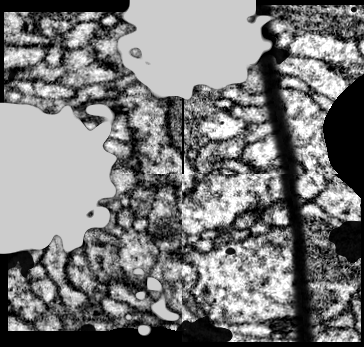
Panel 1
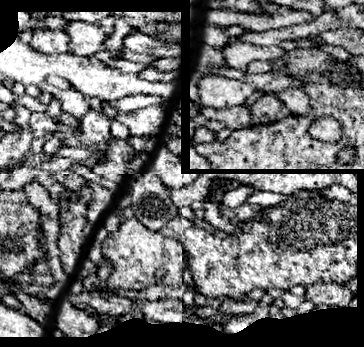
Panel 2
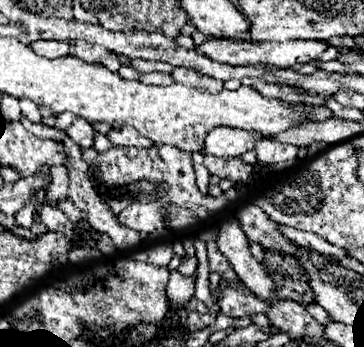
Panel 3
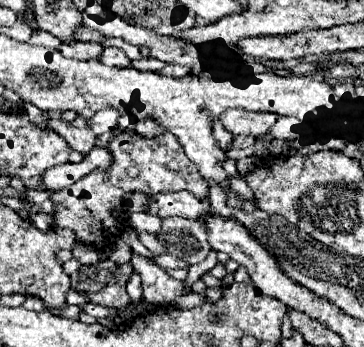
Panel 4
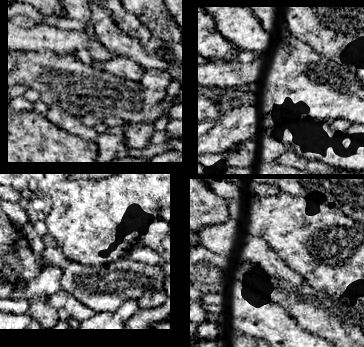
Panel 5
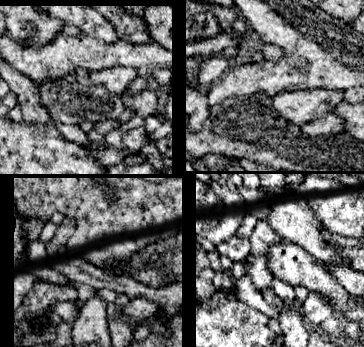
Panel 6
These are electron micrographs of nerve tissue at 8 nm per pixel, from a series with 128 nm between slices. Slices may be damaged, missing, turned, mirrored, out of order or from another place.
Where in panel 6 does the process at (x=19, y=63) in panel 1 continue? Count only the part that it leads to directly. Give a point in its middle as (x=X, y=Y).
(x=115, y=80)

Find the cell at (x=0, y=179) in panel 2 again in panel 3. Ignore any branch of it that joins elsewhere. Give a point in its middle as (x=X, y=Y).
(x=9, y=200)

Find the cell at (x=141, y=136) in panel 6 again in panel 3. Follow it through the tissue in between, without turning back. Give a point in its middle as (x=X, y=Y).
(x=82, y=133)

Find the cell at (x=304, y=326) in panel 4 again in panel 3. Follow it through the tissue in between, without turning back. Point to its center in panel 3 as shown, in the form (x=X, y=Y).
(x=290, y=318)

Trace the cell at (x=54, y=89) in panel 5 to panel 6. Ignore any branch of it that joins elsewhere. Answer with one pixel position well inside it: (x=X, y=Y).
(x=66, y=100)

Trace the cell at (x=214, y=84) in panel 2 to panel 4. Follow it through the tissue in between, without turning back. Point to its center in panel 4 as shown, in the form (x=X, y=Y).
(x=236, y=121)

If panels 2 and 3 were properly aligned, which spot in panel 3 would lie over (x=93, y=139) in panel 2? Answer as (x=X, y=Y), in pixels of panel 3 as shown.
(x=67, y=151)

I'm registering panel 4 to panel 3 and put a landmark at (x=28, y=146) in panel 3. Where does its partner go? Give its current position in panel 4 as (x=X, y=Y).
(x=36, y=143)

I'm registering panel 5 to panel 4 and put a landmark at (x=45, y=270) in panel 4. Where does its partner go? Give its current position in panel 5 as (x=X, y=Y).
(x=36, y=272)

